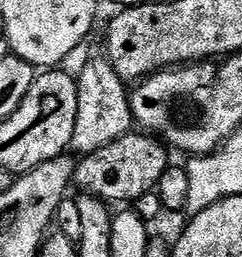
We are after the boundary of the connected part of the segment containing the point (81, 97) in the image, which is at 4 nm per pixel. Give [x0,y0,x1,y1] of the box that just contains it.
[70,53,134,156]

